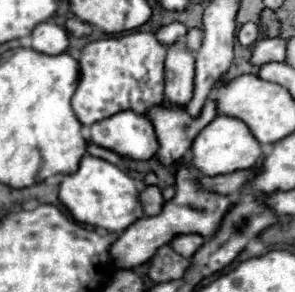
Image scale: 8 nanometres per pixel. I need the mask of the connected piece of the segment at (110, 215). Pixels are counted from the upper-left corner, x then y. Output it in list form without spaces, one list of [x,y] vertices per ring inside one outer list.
[[[86,154],[80,162],[80,168],[74,174],[64,176],[60,184],[60,200],[78,222],[100,226],[110,232],[122,232],[144,216],[140,204],[140,190],[140,182],[136,182],[118,166]]]

